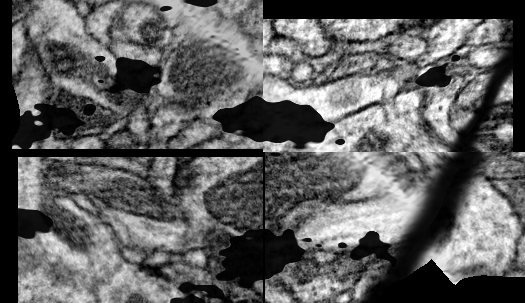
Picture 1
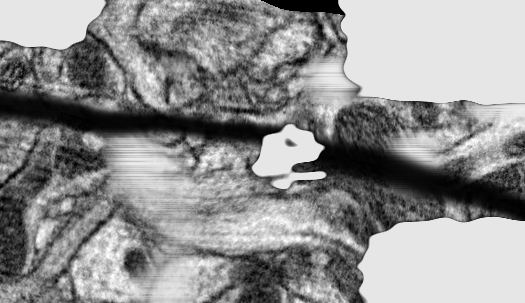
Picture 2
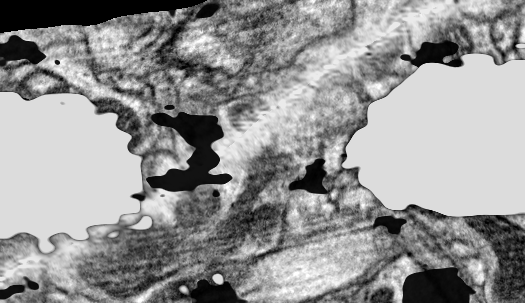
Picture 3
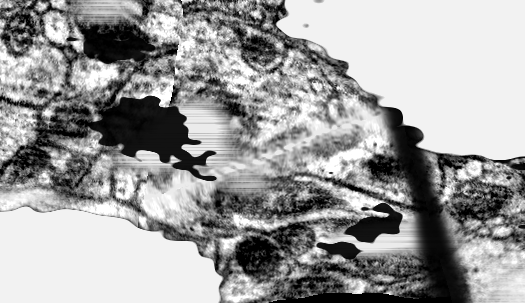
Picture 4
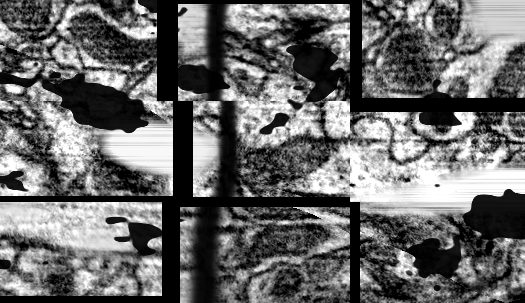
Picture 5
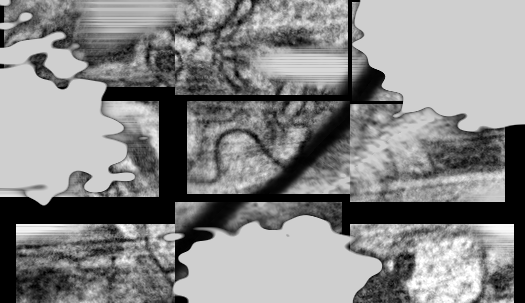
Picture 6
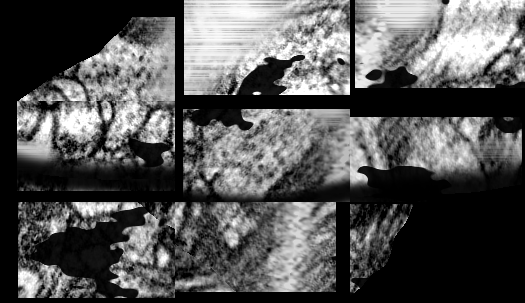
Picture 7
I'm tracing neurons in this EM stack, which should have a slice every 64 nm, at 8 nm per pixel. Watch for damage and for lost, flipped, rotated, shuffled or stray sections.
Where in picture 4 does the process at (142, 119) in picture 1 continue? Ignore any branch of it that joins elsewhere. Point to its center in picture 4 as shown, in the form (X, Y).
(261, 133)

